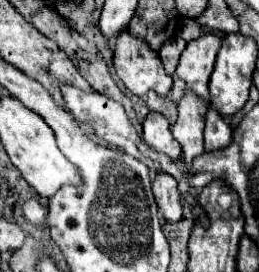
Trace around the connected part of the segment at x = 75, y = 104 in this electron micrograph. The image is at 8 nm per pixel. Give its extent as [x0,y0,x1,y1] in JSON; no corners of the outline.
[61,85,185,183]

